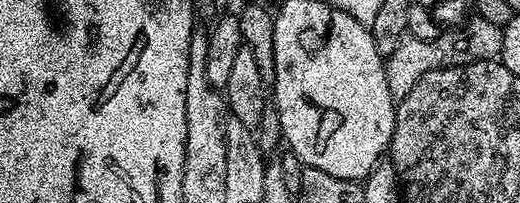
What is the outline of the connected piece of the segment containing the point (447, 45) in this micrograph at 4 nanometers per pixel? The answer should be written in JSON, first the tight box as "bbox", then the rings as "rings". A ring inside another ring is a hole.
{"bbox":[384,16,502,100],"rings":[[[475,16],[465,26],[456,26],[453,30],[445,29],[434,40],[418,40],[411,36],[405,36],[394,48],[394,52],[386,55],[384,71],[386,72],[386,84],[390,88],[390,96],[393,100],[399,100],[426,76],[426,72],[434,72],[451,66],[465,66],[471,62],[481,62],[487,58],[499,59],[502,48],[502,28],[498,24],[490,24],[490,20],[482,20]]]}

